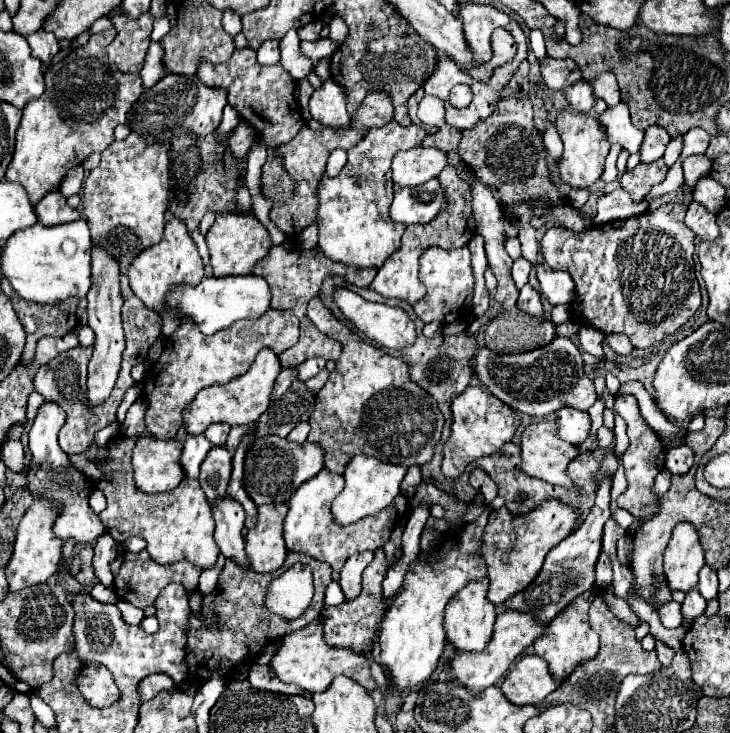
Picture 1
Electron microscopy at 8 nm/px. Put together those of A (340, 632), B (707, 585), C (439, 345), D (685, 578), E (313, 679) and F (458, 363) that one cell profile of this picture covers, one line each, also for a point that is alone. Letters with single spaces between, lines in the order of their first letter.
A
B
C F
D
E

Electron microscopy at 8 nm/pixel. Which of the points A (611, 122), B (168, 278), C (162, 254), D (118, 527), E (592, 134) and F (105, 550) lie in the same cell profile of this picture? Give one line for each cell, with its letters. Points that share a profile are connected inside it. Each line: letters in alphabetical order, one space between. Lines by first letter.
A
B C
D
E
F

